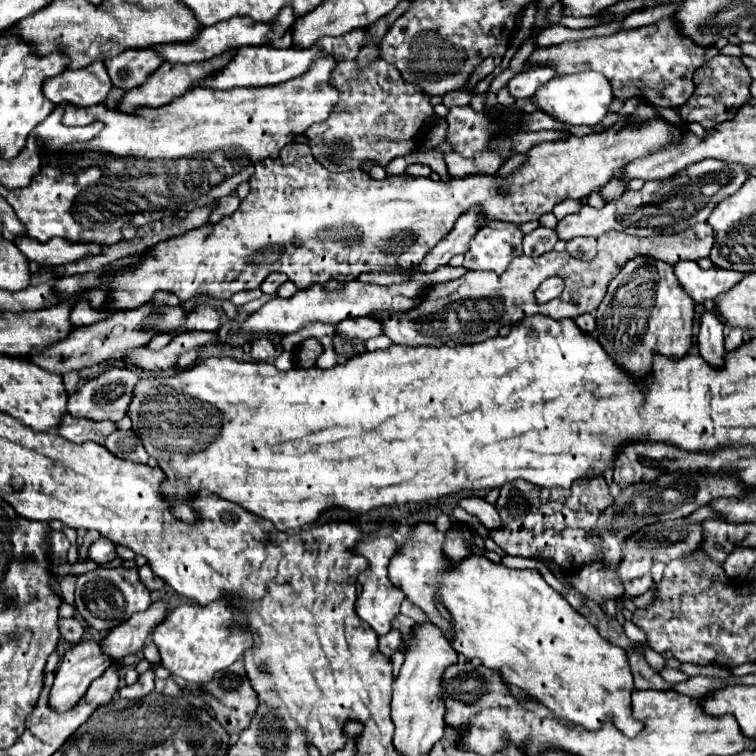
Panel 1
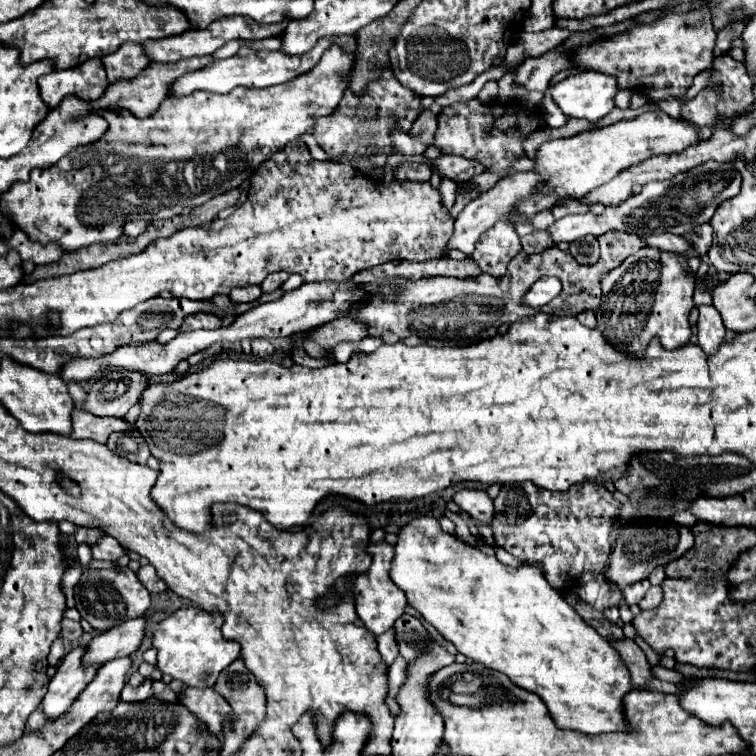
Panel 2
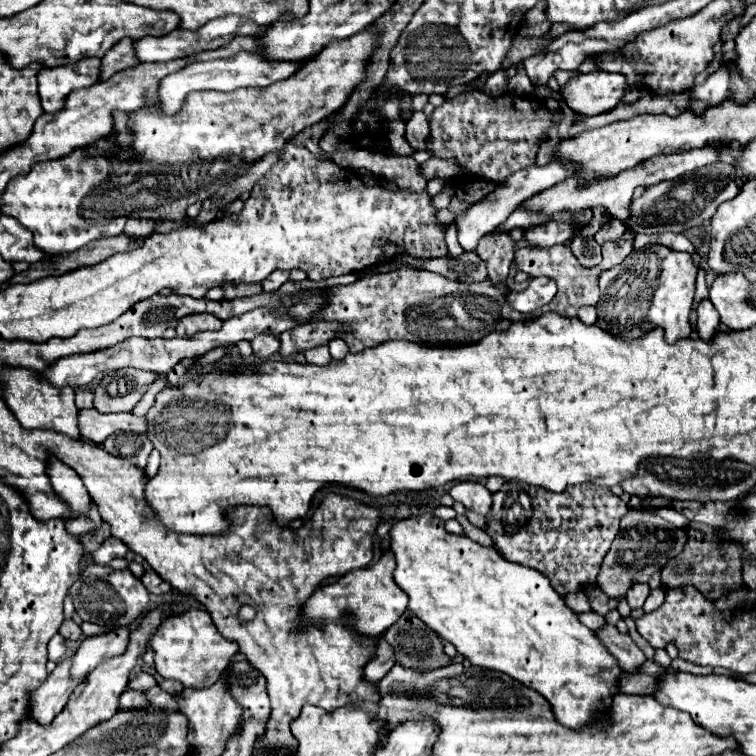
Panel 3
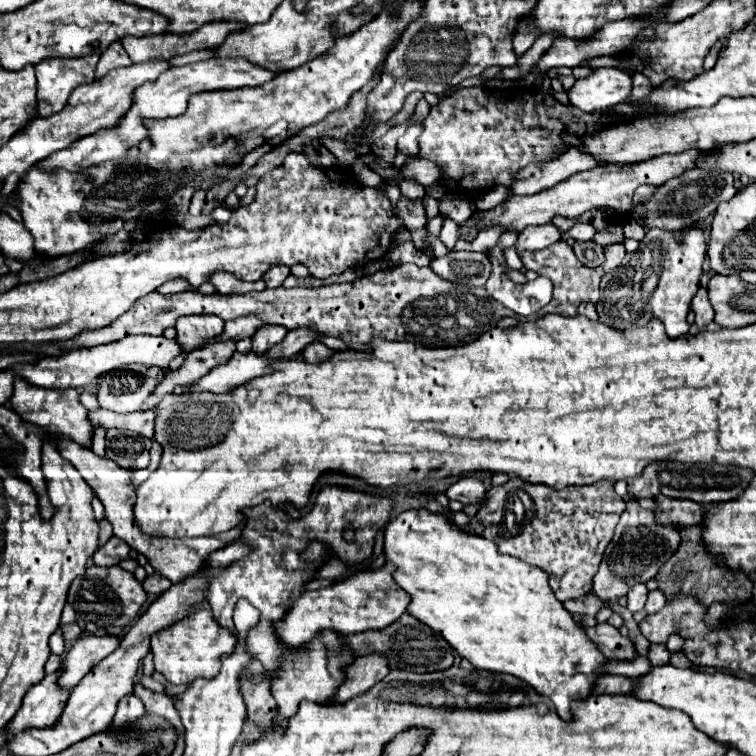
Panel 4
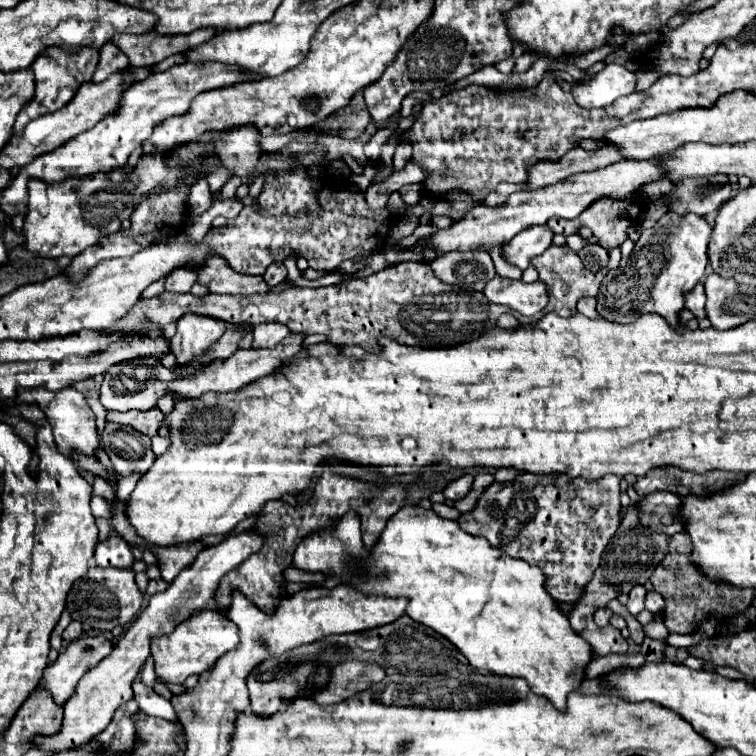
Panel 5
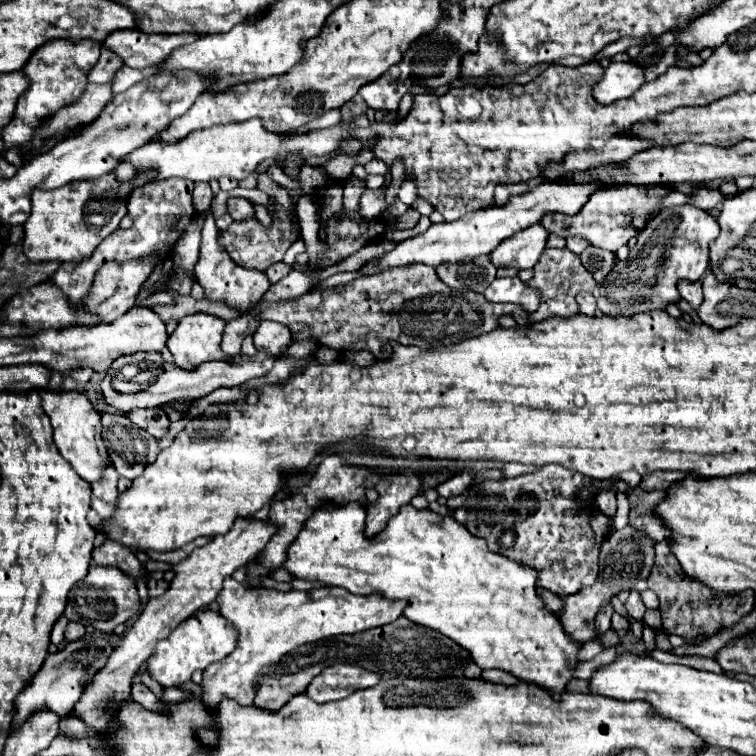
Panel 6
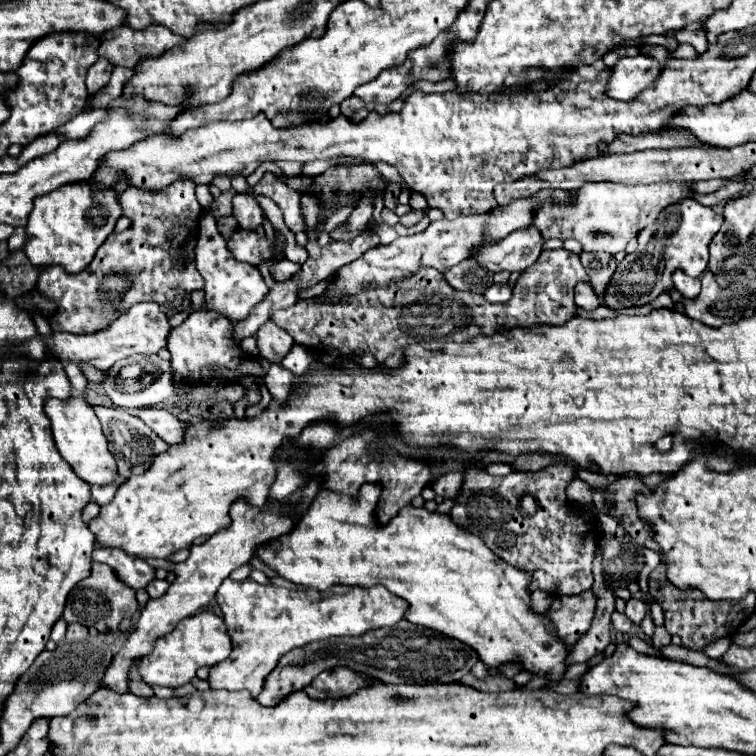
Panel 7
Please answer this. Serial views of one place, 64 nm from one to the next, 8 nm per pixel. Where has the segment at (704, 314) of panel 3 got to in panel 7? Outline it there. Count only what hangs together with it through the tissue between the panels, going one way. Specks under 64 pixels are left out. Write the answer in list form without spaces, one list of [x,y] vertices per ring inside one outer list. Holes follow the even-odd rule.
[[[674,272],[674,284],[676,284],[676,290],[684,296],[684,298],[696,298],[700,294],[700,280],[698,278],[690,278],[686,276],[684,272]]]

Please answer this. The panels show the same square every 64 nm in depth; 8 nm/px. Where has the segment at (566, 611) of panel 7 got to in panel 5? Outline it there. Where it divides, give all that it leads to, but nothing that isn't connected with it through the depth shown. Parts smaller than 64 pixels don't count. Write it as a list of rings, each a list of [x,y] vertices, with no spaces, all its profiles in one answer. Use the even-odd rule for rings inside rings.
[[[630,504],[626,510],[624,520],[620,522],[614,538],[610,540],[610,544],[604,550],[602,562],[594,574],[594,578],[590,580],[590,584],[586,586],[586,592],[580,596],[580,600],[576,602],[576,608],[570,612],[570,624],[572,628],[592,644],[594,652],[598,656],[606,656],[606,654],[626,654],[628,650],[628,642],[622,638],[620,630],[616,630],[614,626],[596,626],[592,620],[594,608],[608,604],[612,598],[616,598],[622,592],[630,592],[634,588],[634,584],[644,584],[654,568],[664,560],[664,556],[668,554],[668,536],[660,534],[660,532],[652,532],[650,528],[640,524],[638,518],[638,506]]]

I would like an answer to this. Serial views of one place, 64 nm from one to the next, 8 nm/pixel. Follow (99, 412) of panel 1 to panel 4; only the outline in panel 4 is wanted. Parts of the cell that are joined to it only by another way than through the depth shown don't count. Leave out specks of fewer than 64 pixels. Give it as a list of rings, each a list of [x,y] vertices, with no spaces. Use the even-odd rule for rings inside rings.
[[[130,370],[108,372],[98,384],[98,404],[112,412],[134,412],[140,410],[144,400],[152,394],[162,374],[156,370],[152,376],[142,378]]]

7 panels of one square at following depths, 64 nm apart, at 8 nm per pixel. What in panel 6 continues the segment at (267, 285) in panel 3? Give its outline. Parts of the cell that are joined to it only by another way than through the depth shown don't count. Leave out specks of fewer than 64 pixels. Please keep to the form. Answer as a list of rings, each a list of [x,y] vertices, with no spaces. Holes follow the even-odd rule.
[[[278,262],[278,264],[272,264],[264,274],[268,276],[268,280],[272,282],[272,284],[276,284],[278,280],[282,280],[288,272],[292,272],[292,268],[290,266],[286,266],[284,262]]]

